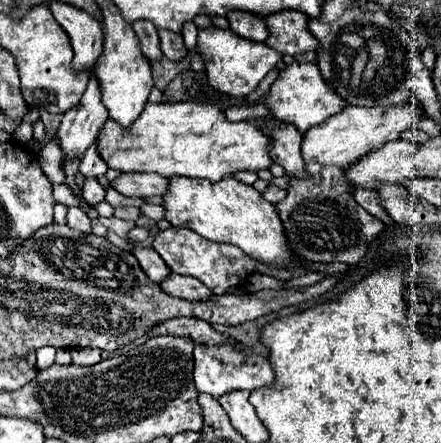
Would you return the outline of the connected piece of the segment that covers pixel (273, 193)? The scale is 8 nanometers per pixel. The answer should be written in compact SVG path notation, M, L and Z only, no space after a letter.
M270 184L268 186L268 190L262 194L268 202L272 202L272 204L278 204L280 200L284 200L284 196L286 196L286 190L282 190L282 188L278 188L278 186L274 186L274 184Z

